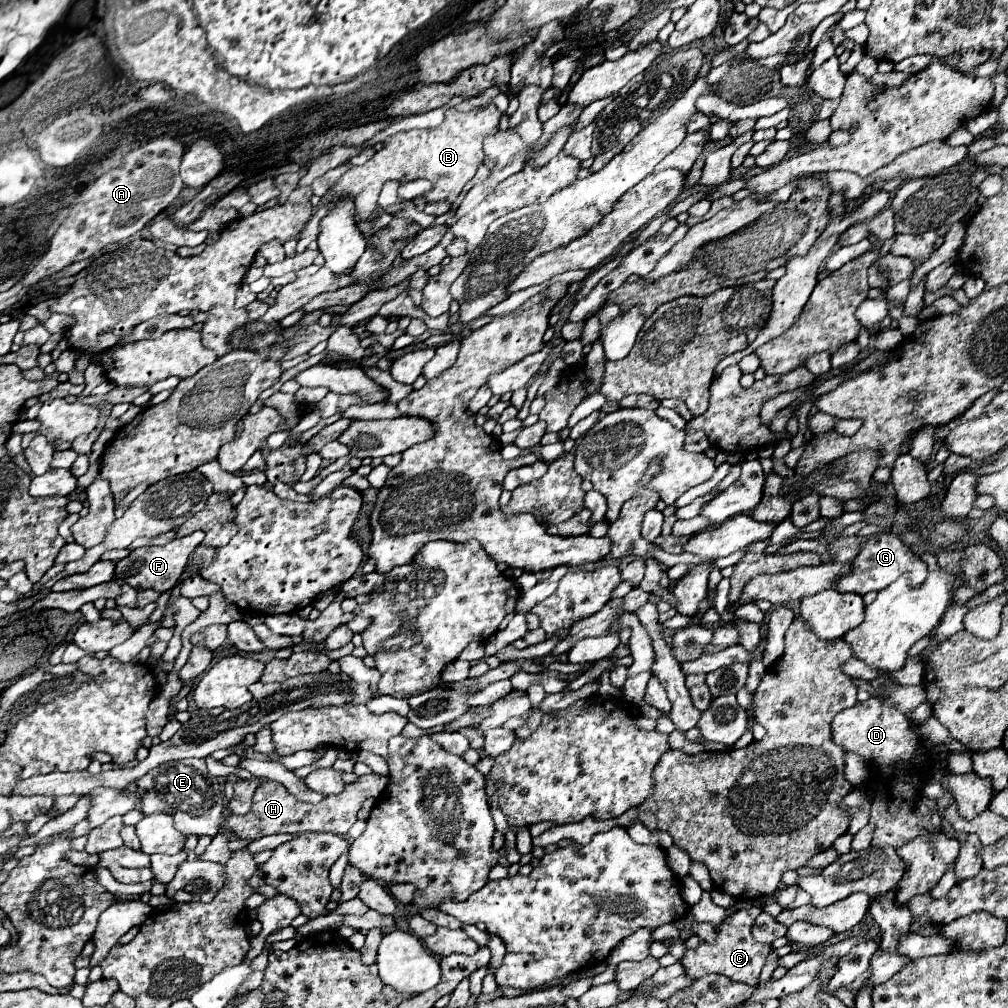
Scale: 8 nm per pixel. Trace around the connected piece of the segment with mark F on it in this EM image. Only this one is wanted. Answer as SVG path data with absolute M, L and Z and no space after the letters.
M193 532L191 536L185 536L185 538L175 538L173 542L165 544L165 546L147 546L147 548L137 548L133 550L127 558L119 560L117 566L115 566L115 574L117 578L125 578L135 590L147 590L147 588L153 588L157 592L167 592L171 590L179 576L183 574L185 570L185 564L187 564L187 558L189 554L193 552L195 546L199 546L205 538L205 532Z

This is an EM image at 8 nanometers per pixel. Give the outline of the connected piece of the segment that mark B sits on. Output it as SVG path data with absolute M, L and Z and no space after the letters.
M487 104L481 110L477 108L477 110L471 110L471 112L457 112L455 108L449 108L447 114L445 114L443 124L437 126L437 128L409 130L409 132L399 132L399 134L387 138L383 150L379 150L363 166L351 166L339 178L339 182L331 188L331 194L335 196L335 200L327 202L325 206L321 206L313 214L309 224L299 234L295 254L305 252L309 242L317 240L321 218L327 214L329 208L335 206L335 202L339 198L353 198L355 208L357 208L357 220L371 220L373 214L377 212L377 198L379 198L381 186L387 180L395 180L395 182L403 184L403 182L427 178L435 184L435 188L431 192L423 194L423 198L427 202L441 202L441 200L455 202L457 196L461 194L463 186L475 176L477 168L483 164L483 156L485 156L483 154L483 140L497 132L499 118L501 118L501 112L493 104Z

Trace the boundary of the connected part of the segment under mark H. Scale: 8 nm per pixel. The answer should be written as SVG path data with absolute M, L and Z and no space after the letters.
M369 774L369 776L359 776L355 782L345 784L345 790L337 796L327 796L323 798L319 804L305 804L295 800L295 796L291 796L283 784L279 782L265 782L257 788L255 798L253 798L253 806L249 810L249 814L245 816L235 816L229 814L225 820L225 828L229 832L233 832L241 842L251 844L267 834L305 834L305 832L333 832L333 834L341 834L345 836L349 832L349 828L353 826L353 822L357 820L357 812L361 808L361 804L367 798L377 798L381 794L381 790L385 790L389 778L387 776L379 776L379 774Z

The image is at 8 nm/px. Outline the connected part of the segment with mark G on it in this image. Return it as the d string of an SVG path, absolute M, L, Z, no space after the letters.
M883 534L883 536L871 536L867 544L863 544L859 556L853 560L853 570L851 574L843 576L837 582L837 590L839 592L857 592L861 596L865 596L867 592L879 592L883 588L887 588L893 580L897 580L901 574L909 574L909 584L911 586L921 586L927 578L927 564L915 556L909 546L905 546L901 542L901 538L897 534Z

